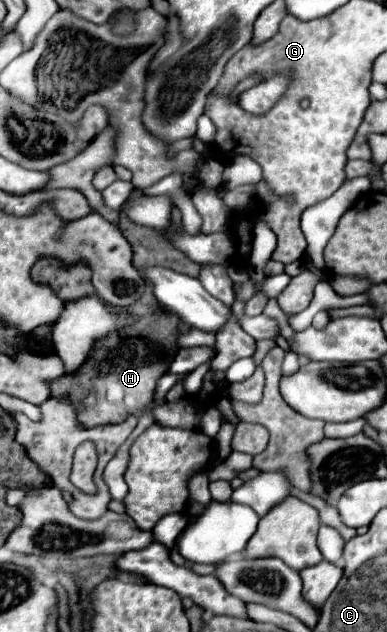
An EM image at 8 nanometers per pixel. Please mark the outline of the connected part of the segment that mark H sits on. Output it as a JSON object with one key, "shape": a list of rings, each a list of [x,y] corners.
{"shape":[[[151,286],[141,300],[129,306],[129,314],[135,316],[131,326],[119,328],[107,338],[93,344],[89,358],[71,374],[63,374],[51,380],[51,398],[65,398],[79,414],[83,428],[97,424],[117,424],[129,414],[139,414],[151,400],[157,380],[167,372],[173,354],[177,352],[179,318],[171,312],[157,310],[157,300]]]}

